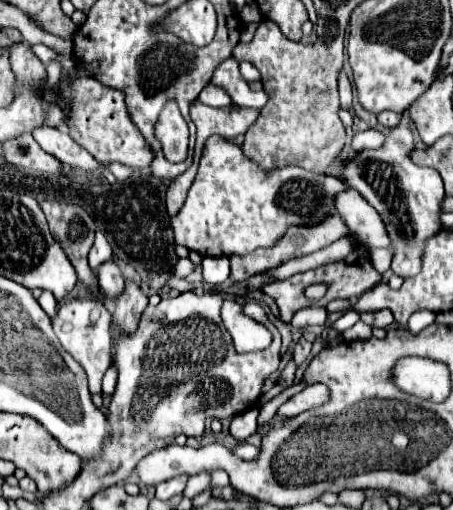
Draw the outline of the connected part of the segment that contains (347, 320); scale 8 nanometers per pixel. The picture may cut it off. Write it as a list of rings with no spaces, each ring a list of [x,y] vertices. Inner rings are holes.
[[[349,310],[349,312],[345,312],[335,324],[329,324],[329,328],[331,328],[331,330],[337,330],[337,332],[343,332],[345,328],[351,328],[357,320],[359,320],[359,314],[353,312],[353,310]]]

